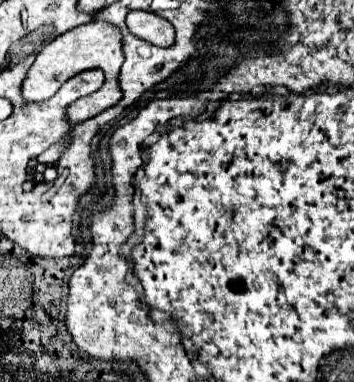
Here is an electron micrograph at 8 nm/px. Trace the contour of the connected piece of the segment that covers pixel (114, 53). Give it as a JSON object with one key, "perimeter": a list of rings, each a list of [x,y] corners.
{"perimeter":[[[89,21],[87,25],[79,25],[71,31],[65,31],[57,39],[53,39],[49,45],[43,47],[43,51],[37,55],[35,63],[31,65],[25,81],[23,81],[23,99],[25,101],[45,101],[53,97],[59,87],[71,79],[75,73],[83,73],[87,69],[107,69],[107,85],[117,83],[119,67],[123,65],[123,35],[119,27],[107,23],[107,21]]]}

